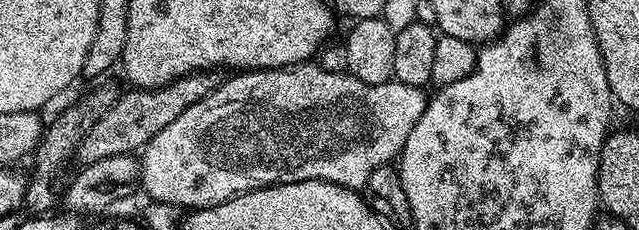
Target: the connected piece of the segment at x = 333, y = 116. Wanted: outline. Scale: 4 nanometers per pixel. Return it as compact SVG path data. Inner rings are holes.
M303 63L290 65L286 69L251 69L239 72L237 75L221 82L218 88L210 92L207 97L200 99L200 103L192 103L184 115L172 119L164 131L152 135L150 142L140 151L140 185L146 188L146 193L154 201L163 201L166 207L179 207L187 205L187 210L210 209L225 201L240 199L245 193L251 193L257 189L267 189L269 185L291 185L301 181L327 181L333 185L339 185L345 189L355 191L365 190L372 171L376 171L381 165L390 165L401 154L408 135L412 133L412 127L424 115L428 93L425 88L417 85L405 85L393 79L379 85L366 85L360 79L351 77L349 72L333 74L324 71L317 63Z

